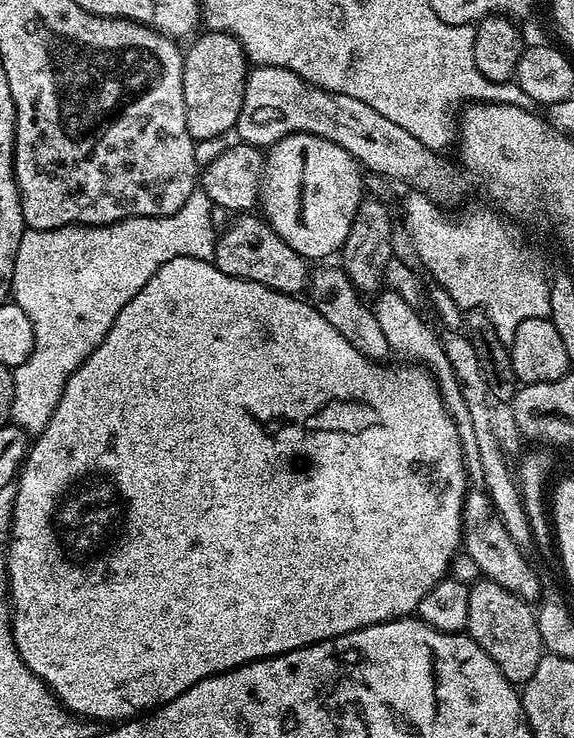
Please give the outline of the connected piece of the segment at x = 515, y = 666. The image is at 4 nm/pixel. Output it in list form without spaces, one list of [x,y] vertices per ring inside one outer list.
[[[479,579],[468,590],[470,616],[467,635],[472,637],[482,650],[490,656],[494,666],[513,686],[523,686],[538,670],[538,662],[546,654],[542,636],[539,634],[536,612],[529,601],[518,598],[510,590],[498,586],[493,580]]]

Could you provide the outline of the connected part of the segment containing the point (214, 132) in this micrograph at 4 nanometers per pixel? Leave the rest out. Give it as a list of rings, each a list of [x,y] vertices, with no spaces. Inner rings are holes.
[[[211,30],[205,33],[205,36],[197,35],[191,41],[193,44],[186,48],[182,74],[186,126],[193,141],[196,142],[223,137],[224,132],[231,133],[235,129],[238,114],[242,110],[244,87],[248,81],[250,67],[250,60],[244,54],[244,47],[236,41],[232,33]]]

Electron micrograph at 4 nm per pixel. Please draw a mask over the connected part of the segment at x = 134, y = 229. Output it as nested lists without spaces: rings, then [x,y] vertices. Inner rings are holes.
[[[197,190],[190,194],[190,198],[186,198],[184,205],[169,216],[131,216],[113,224],[90,224],[71,228],[55,228],[54,230],[38,230],[37,228],[25,230],[18,242],[18,254],[14,258],[14,274],[12,275],[10,296],[14,303],[26,314],[26,318],[30,318],[30,326],[34,326],[34,346],[30,358],[26,358],[26,362],[22,362],[17,366],[12,374],[14,398],[12,399],[10,420],[15,427],[21,428],[26,434],[38,434],[42,431],[46,426],[46,422],[50,422],[50,418],[58,406],[66,382],[80,368],[80,363],[99,349],[102,338],[106,338],[106,334],[110,330],[114,318],[118,318],[122,306],[126,306],[126,302],[130,302],[130,298],[134,298],[134,294],[138,294],[138,290],[142,290],[142,286],[146,286],[146,282],[150,282],[150,278],[154,278],[154,274],[162,266],[166,266],[166,262],[170,262],[170,258],[185,256],[186,258],[198,258],[199,260],[213,259],[218,232],[212,229],[212,212],[214,213],[214,205],[210,202],[210,198],[206,198],[204,192]]]

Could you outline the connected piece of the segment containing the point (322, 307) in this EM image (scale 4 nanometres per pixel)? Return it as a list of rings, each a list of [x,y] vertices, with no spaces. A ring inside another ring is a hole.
[[[328,266],[317,267],[320,269],[317,272],[313,271],[307,279],[306,292],[316,312],[322,314],[322,318],[330,322],[330,326],[334,326],[334,330],[338,330],[338,334],[342,334],[342,338],[346,338],[346,342],[350,342],[350,346],[357,348],[363,356],[367,356],[373,362],[383,361],[383,356],[389,355],[390,349],[381,327],[375,320],[373,309],[360,301],[361,293],[357,291],[342,267],[324,267]]]

